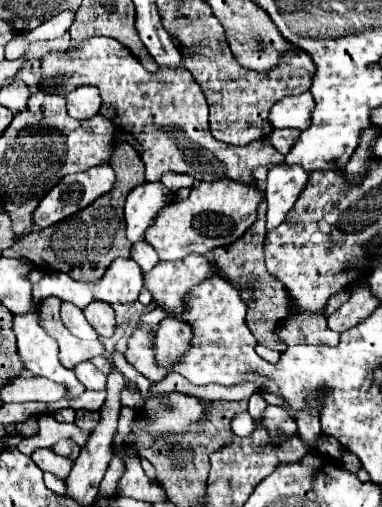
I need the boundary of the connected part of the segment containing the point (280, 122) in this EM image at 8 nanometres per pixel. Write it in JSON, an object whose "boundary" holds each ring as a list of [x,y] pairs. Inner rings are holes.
{"boundary":[[[311,92],[279,100],[269,112],[269,124],[273,128],[291,128],[291,126],[299,130],[309,128],[309,120],[313,112],[311,100],[313,100]]]}

